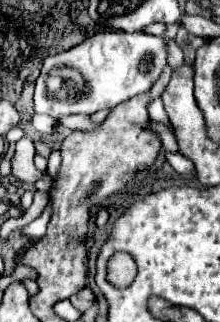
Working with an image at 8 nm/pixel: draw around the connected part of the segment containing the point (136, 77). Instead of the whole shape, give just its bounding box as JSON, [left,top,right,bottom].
[35,32,167,118]

